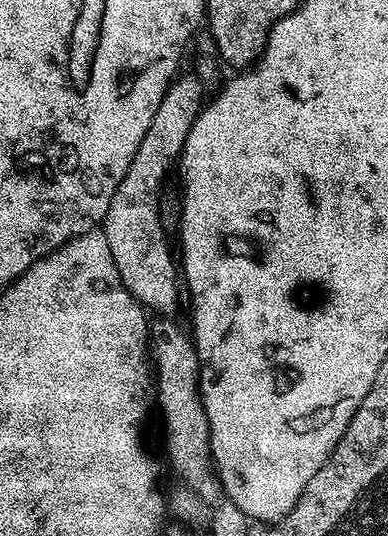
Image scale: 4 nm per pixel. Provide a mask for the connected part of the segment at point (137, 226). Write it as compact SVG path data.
M180 73L165 92L161 104L157 104L157 116L153 116L153 124L149 124L149 132L145 132L145 140L141 140L133 164L129 164L129 172L125 172L121 184L117 184L117 192L113 192L113 200L109 200L109 212L101 223L103 240L109 244L119 281L144 308L151 312L156 310L159 316L174 315L171 313L179 302L175 288L177 262L171 259L171 250L163 236L163 222L159 219L159 189L167 173L170 170L172 173L189 136L189 128L193 128L205 105L204 83L191 74Z

